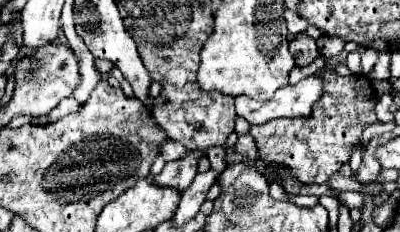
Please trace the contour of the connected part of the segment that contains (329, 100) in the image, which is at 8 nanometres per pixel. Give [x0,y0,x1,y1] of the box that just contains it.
[251,69,377,185]

